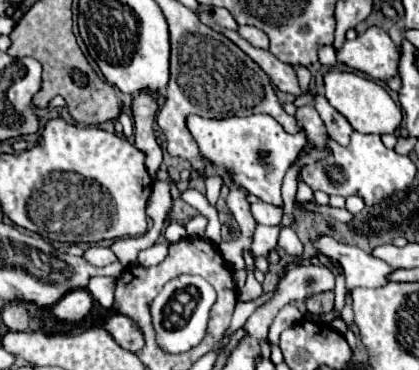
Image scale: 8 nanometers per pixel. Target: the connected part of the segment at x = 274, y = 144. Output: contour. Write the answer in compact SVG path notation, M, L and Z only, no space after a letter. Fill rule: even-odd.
M197 115L187 117L187 127L193 139L199 145L199 151L213 165L225 167L233 173L233 181L237 187L247 193L257 195L269 205L283 207L281 199L281 183L287 169L297 159L299 151L307 143L303 133L289 135L271 115L251 115L251 117L229 117L221 121L203 119Z

